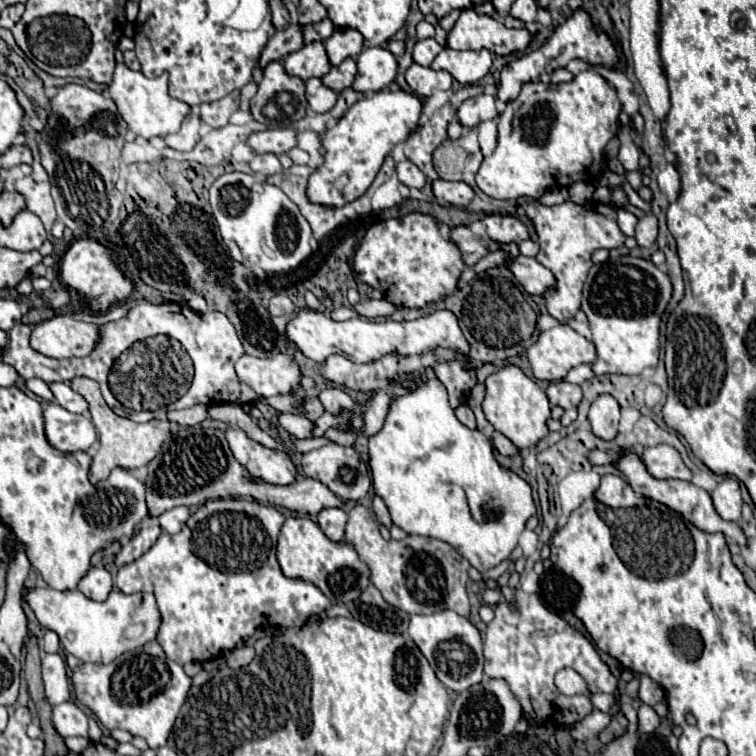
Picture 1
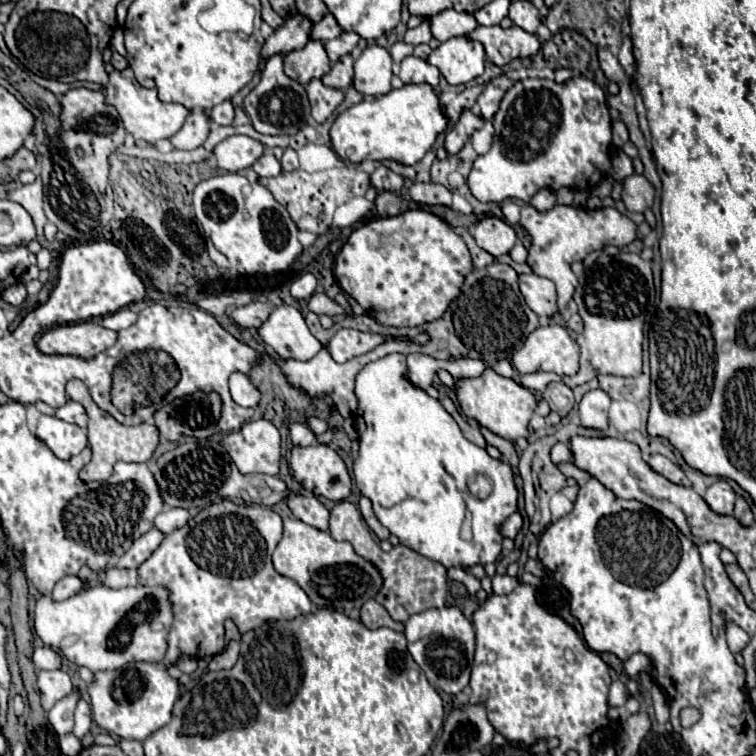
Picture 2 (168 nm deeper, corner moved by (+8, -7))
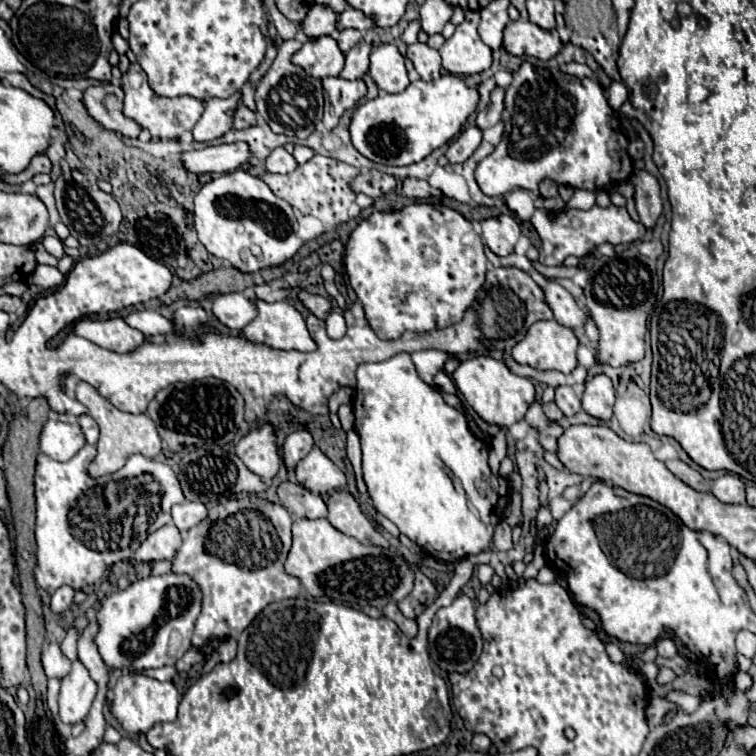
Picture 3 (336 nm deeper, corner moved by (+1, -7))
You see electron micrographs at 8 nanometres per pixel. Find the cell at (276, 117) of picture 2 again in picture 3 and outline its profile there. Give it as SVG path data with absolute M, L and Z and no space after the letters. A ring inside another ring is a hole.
M295 38L283 40L279 44L275 62L267 70L267 74L261 78L261 82L257 84L255 102L257 102L259 116L269 124L273 132L307 138L315 130L317 122L321 122L323 118L323 86L319 80L315 80L303 68L291 62L291 56L299 48L301 48L301 42Z

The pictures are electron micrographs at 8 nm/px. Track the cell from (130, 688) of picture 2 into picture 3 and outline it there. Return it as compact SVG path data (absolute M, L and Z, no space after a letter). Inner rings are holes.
M123 672L113 692L115 692L115 700L111 706L111 714L119 720L123 730L131 736L137 736L139 732L147 732L157 722L173 722L177 718L179 692L173 682L159 682L155 678L133 676L129 672Z

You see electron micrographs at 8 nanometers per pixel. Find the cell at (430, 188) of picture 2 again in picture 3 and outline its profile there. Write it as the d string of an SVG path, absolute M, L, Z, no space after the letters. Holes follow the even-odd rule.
M407 178L403 180L403 194L409 198L429 198L433 194L433 188L427 184L427 180Z

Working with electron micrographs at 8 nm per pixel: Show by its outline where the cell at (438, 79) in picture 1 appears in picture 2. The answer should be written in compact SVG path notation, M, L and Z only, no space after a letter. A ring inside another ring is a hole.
M408 56L402 60L402 68L398 76L404 84L430 84L432 88L438 88L438 82L440 82L438 68L414 56Z

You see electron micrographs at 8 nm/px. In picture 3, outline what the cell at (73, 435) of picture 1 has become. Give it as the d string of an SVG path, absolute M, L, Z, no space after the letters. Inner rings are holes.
M49 418L41 432L41 452L53 460L69 460L85 446L85 436L79 424L65 424L57 418Z

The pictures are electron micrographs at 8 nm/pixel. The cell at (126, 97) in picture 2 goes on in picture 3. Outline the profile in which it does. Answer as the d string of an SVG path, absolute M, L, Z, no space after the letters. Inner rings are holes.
M131 64L131 68L123 74L123 92L125 92L125 116L133 118L139 126L147 128L153 138L177 138L185 130L191 130L203 114L203 102L195 100L193 96L179 96L179 98L161 98L157 96L145 78L145 72L139 64Z

